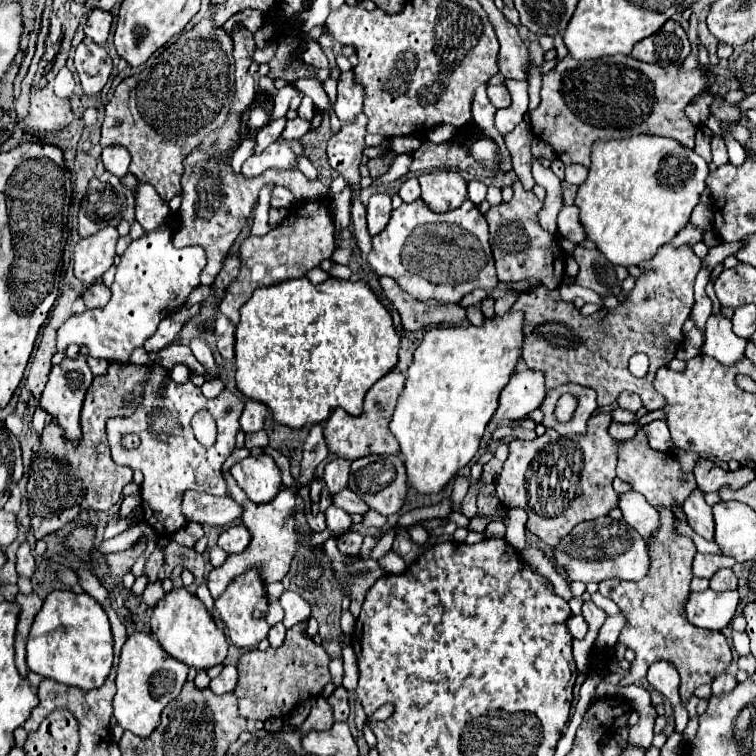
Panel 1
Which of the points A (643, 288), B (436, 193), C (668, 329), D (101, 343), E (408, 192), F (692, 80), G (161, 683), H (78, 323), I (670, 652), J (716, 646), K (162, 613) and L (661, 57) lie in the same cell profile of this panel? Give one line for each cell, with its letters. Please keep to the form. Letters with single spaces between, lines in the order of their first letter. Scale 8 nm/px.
A C
B
D H
E
F
G
I J
K
L

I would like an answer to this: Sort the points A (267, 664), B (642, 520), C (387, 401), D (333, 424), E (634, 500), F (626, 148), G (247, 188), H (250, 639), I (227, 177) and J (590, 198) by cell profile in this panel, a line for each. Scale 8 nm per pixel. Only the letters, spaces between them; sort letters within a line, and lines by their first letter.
A
B E
C D
F J
G I
H

